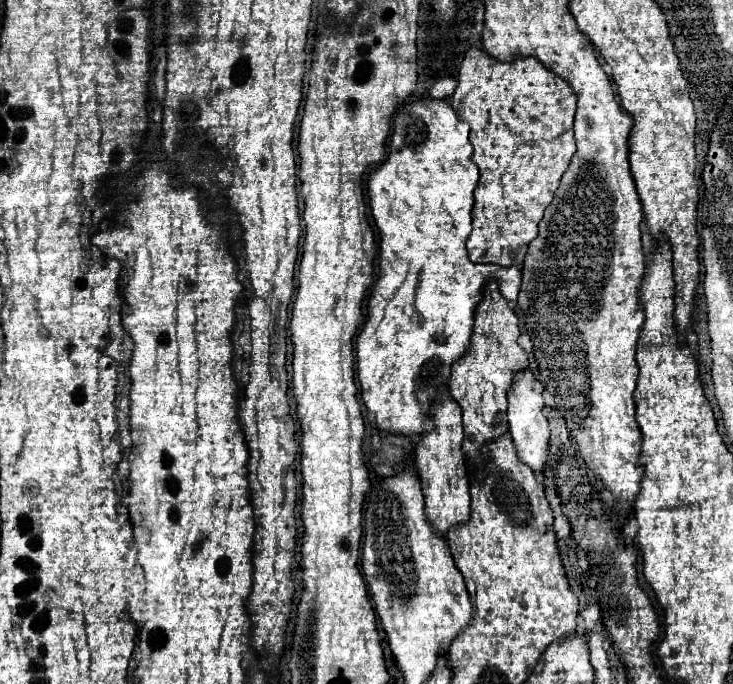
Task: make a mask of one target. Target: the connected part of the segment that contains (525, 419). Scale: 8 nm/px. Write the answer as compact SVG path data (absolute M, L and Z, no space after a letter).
M524 370L516 376L512 390L508 392L508 424L510 424L510 436L516 448L518 458L528 464L534 474L542 476L548 466L548 452L550 452L550 428L548 420L542 414L544 408L544 386L540 380L534 378L530 370Z

